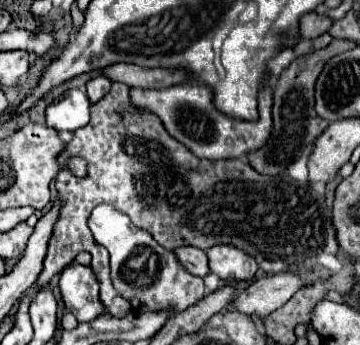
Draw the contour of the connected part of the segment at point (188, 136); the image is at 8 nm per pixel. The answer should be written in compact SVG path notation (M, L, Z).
M180 84L170 86L164 90L138 90L130 88L130 100L136 106L142 106L154 114L158 114L166 126L166 130L186 148L190 148L198 158L210 158L210 160L222 160L222 158L238 158L246 156L258 148L262 148L270 134L272 134L272 94L270 88L264 86L258 98L258 110L260 118L258 122L244 122L234 120L228 116L220 116L216 108L212 106L212 94L210 88L204 84Z

